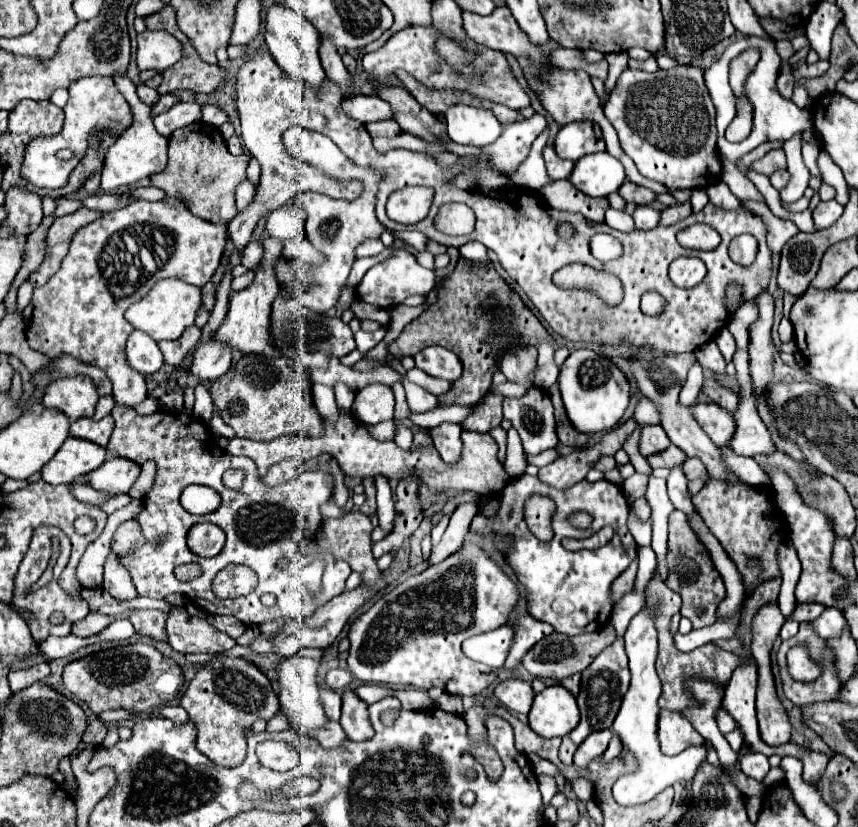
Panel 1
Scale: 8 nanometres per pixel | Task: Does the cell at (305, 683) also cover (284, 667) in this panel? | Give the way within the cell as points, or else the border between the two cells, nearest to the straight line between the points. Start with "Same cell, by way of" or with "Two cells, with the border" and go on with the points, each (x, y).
Same cell, by way of (302, 686)

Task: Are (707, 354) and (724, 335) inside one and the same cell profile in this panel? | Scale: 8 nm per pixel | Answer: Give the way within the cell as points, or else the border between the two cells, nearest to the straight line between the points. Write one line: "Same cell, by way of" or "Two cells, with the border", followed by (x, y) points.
Two cells, with the border (714, 340), (717, 343), (717, 346), (719, 347), (719, 350), (721, 351), (721, 354), (723, 355), (723, 358), (725, 359), (726, 363)

